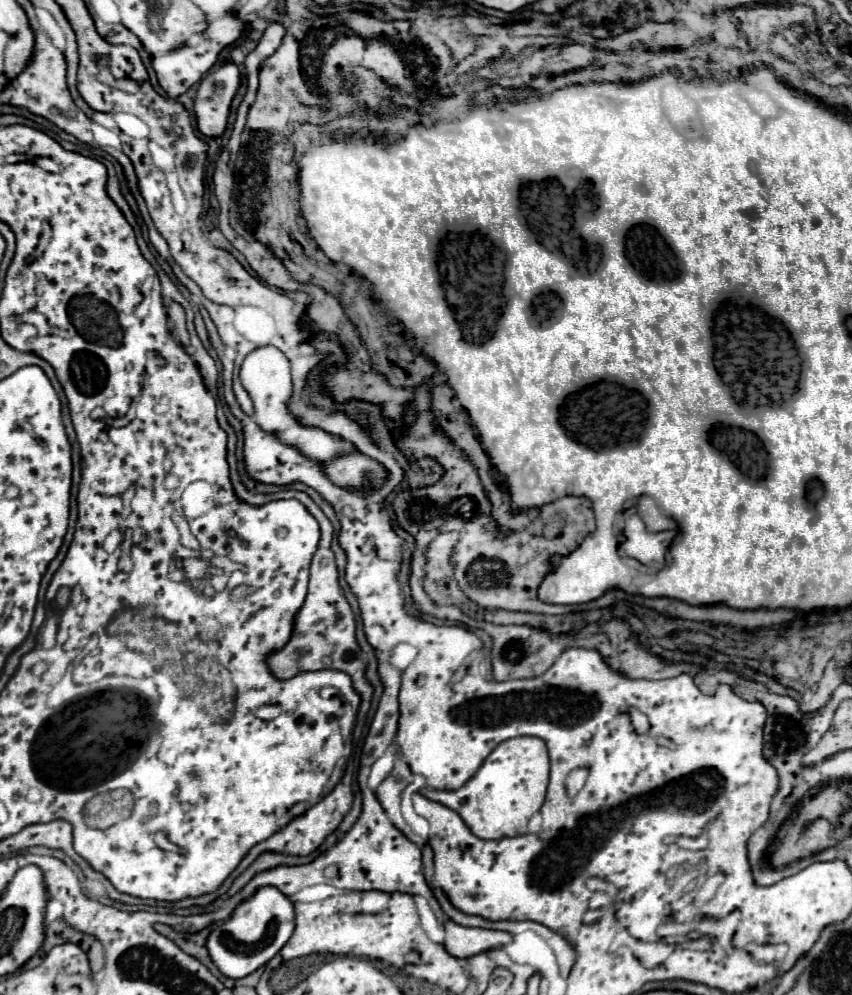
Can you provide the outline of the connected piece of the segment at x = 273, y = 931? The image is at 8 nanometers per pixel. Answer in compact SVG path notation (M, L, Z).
M260 887L250 899L244 899L232 915L208 935L206 947L214 965L230 979L242 979L266 965L290 939L294 931L294 905L276 891L276 887Z

